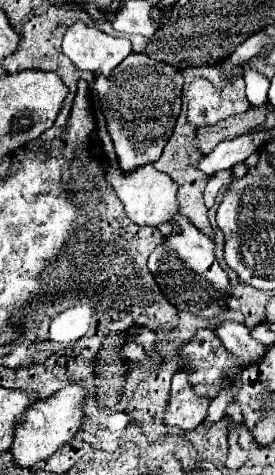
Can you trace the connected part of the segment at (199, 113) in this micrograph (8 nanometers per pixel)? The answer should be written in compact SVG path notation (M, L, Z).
M236 76L236 80L228 80L222 90L218 90L206 78L194 78L186 90L188 114L186 122L200 130L202 126L216 124L234 114L242 114L250 108L248 98L244 94L244 80Z

